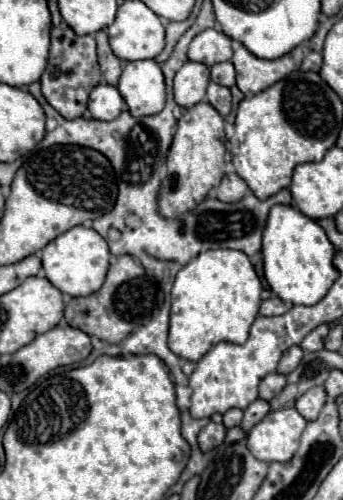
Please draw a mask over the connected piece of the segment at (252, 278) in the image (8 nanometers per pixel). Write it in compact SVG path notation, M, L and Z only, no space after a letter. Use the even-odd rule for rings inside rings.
M207 250L177 272L171 290L169 348L183 360L199 362L215 344L243 344L259 314L261 282L243 252Z

